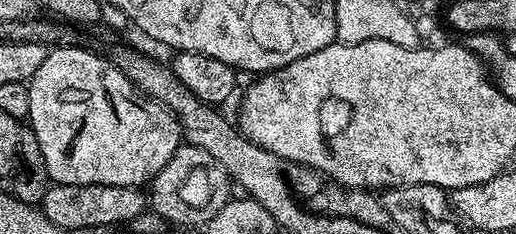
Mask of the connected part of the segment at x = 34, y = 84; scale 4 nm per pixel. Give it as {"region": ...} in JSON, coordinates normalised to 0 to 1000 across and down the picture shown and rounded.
{"region":[[[157,192],[140,201],[105,197],[89,231],[83,278],[76,278],[76,295],[68,295],[68,312],[62,338],[54,342],[52,368],[58,397],[58,474],[52,521],[76,603],[76,637],[83,654],[87,718],[103,782],[120,782],[122,791],[238,791],[240,799],[279,803],[283,791],[295,786],[297,761],[312,735],[316,705],[324,705],[324,688],[331,688],[331,671],[355,624],[351,543],[343,526],[341,496],[326,462],[289,419],[287,406],[273,402],[258,368],[256,346],[202,231],[196,239],[186,235],[180,218],[163,218]]]}

